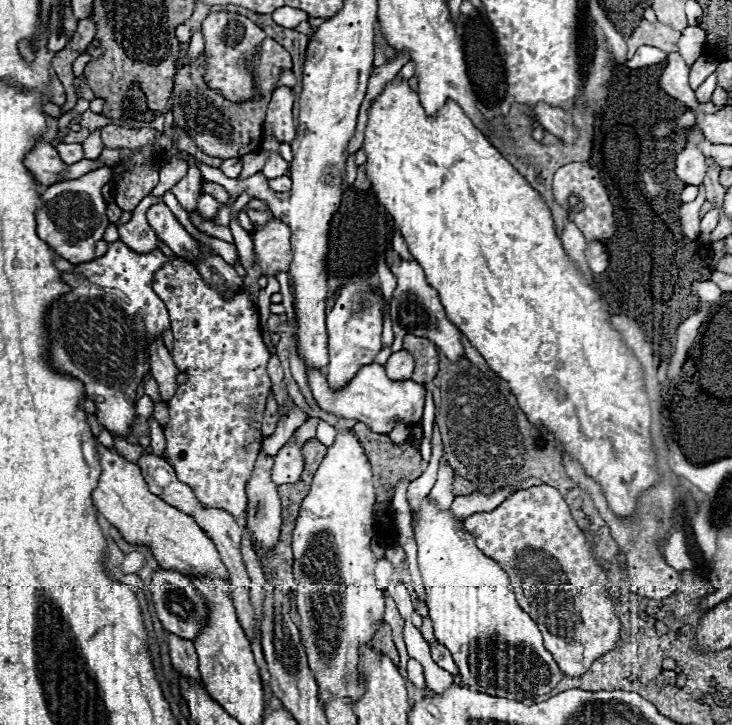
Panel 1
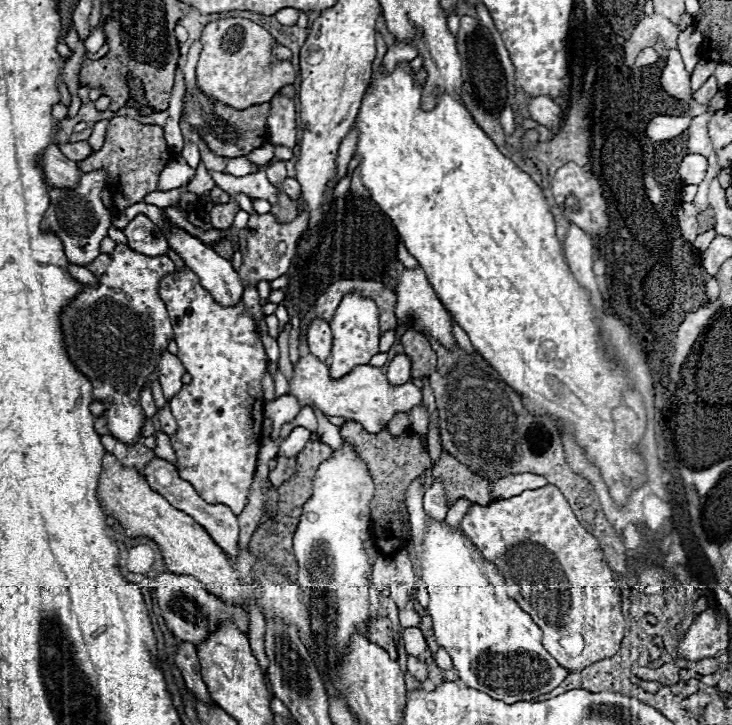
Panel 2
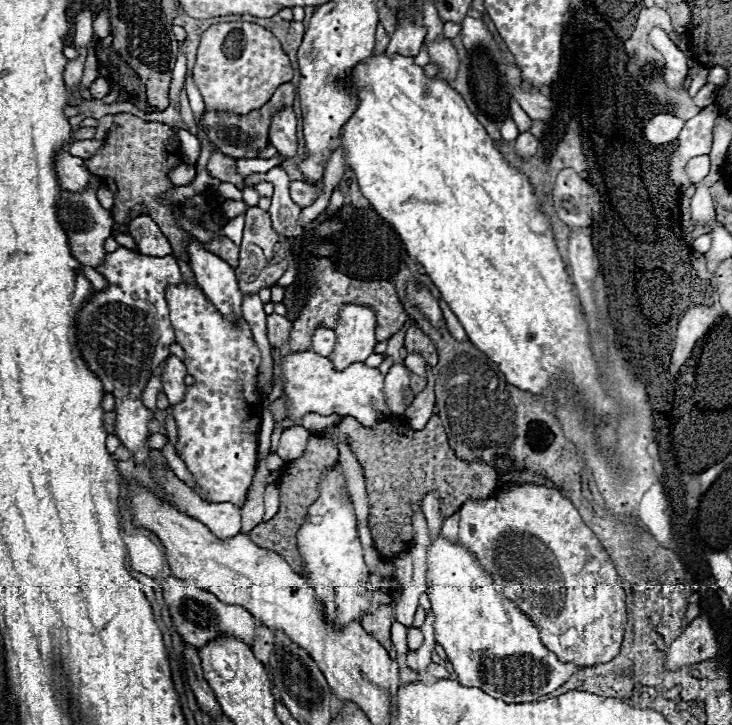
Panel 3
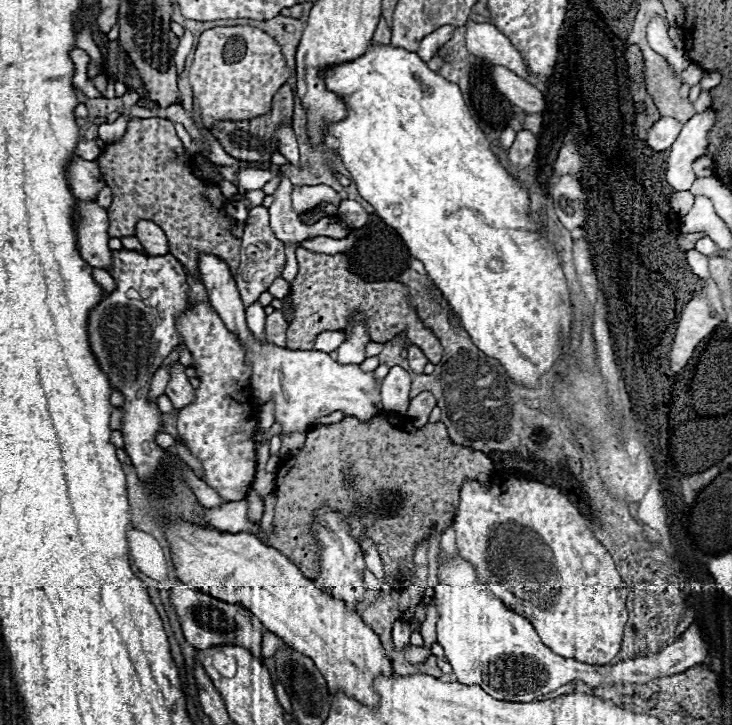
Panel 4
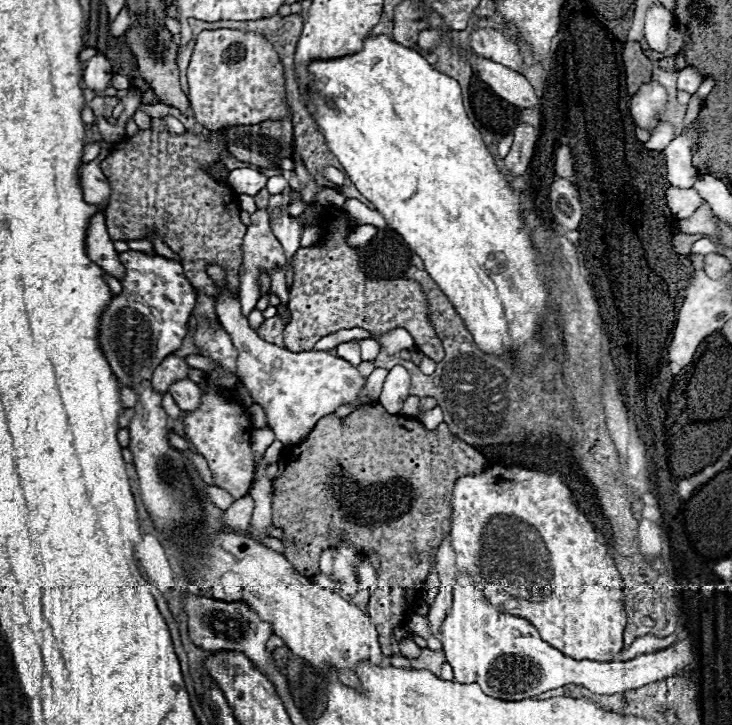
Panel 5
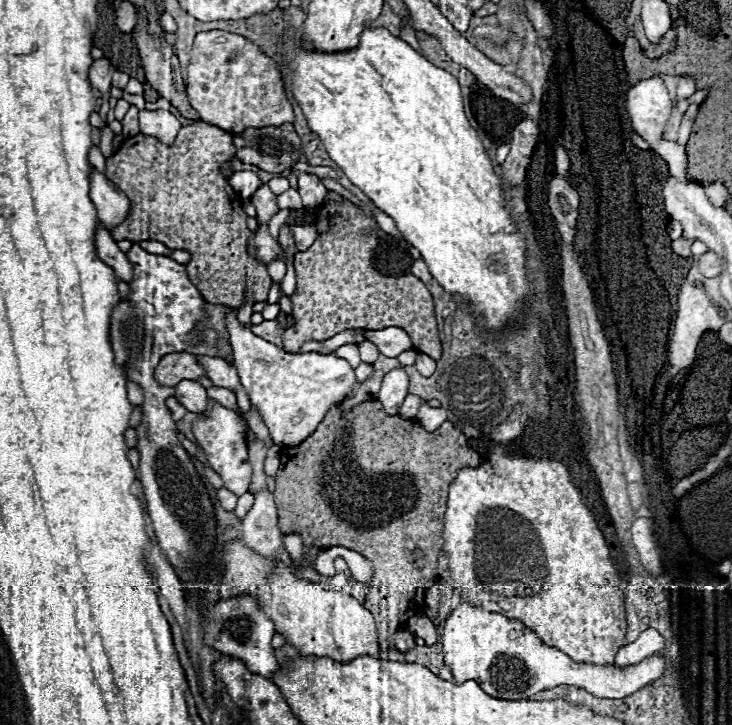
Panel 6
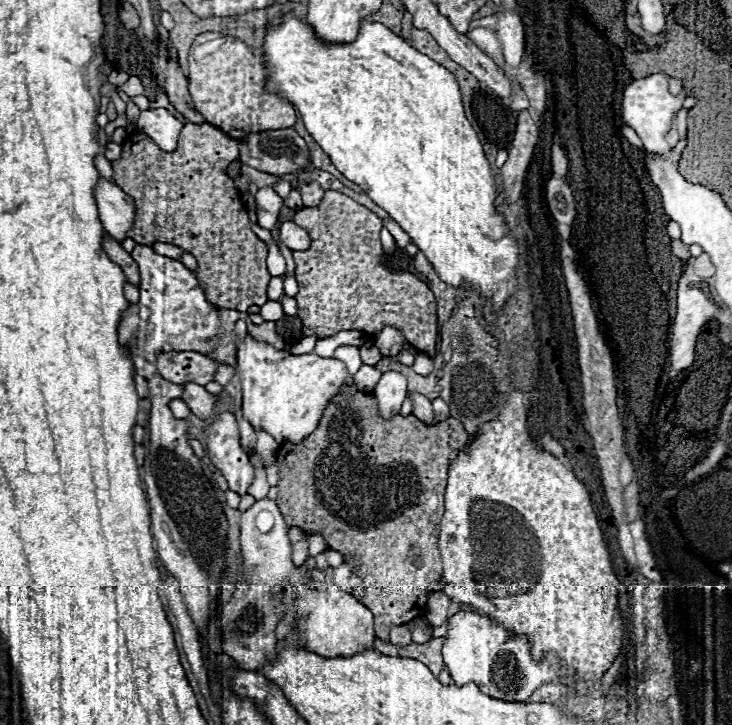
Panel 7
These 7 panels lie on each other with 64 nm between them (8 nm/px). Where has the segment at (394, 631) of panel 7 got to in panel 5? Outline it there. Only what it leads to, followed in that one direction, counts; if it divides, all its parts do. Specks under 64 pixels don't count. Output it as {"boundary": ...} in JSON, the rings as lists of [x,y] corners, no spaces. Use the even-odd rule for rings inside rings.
{"boundary":[[[406,636],[406,638],[400,640],[400,652],[402,652],[406,658],[416,658],[418,652],[420,652],[420,648],[414,644],[412,636]]]}

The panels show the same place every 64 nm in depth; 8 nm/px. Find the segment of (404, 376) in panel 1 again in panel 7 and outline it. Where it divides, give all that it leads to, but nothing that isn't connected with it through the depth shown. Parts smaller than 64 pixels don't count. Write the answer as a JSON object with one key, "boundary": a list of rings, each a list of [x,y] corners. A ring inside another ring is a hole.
{"boundary":[[[394,370],[384,372],[380,382],[374,388],[374,396],[378,400],[378,412],[382,418],[392,420],[400,414],[400,406],[406,400],[406,378]]]}

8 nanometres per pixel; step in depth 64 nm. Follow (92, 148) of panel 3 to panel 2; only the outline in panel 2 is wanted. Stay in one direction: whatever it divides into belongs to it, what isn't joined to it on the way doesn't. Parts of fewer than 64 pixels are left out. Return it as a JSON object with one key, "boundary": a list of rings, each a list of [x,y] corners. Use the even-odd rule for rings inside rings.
{"boundary":[[[86,140],[74,142],[74,144],[58,144],[58,148],[60,148],[70,160],[76,160],[76,162],[84,160],[84,158],[92,152],[92,146],[90,146]]]}

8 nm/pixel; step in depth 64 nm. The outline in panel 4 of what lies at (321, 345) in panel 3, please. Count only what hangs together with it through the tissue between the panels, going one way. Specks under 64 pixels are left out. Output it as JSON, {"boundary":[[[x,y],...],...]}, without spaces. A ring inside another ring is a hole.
{"boundary":[[[328,330],[328,332],[322,332],[322,334],[318,334],[318,338],[316,338],[316,344],[314,344],[314,350],[320,350],[320,352],[332,352],[332,350],[336,350],[342,342],[346,340],[346,336],[342,336],[342,332],[332,332],[332,330]]]}

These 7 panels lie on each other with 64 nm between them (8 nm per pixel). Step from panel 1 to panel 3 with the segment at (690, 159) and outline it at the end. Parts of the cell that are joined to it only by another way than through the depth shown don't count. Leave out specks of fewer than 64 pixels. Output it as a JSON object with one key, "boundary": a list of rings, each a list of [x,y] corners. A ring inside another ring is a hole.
{"boundary":[[[696,156],[686,166],[686,174],[690,176],[692,182],[700,182],[702,178],[708,176],[708,172],[710,172],[710,156]]]}

